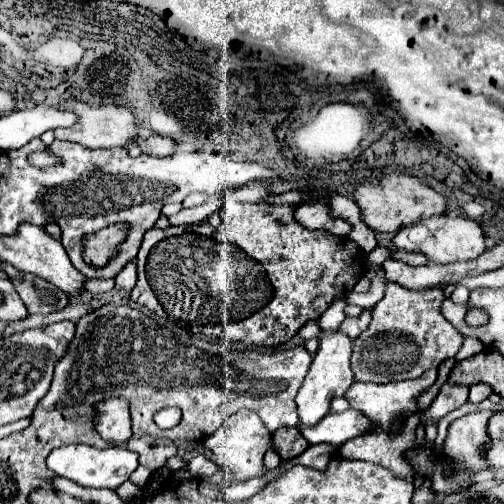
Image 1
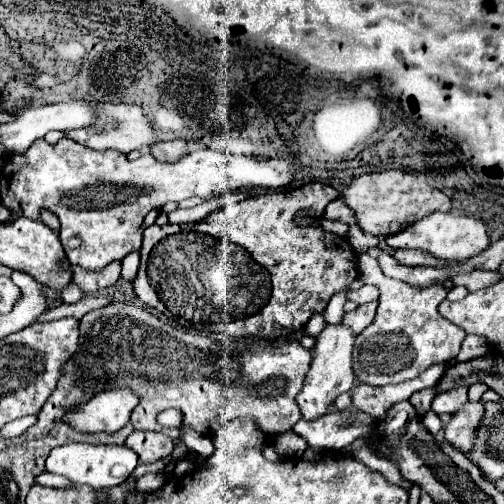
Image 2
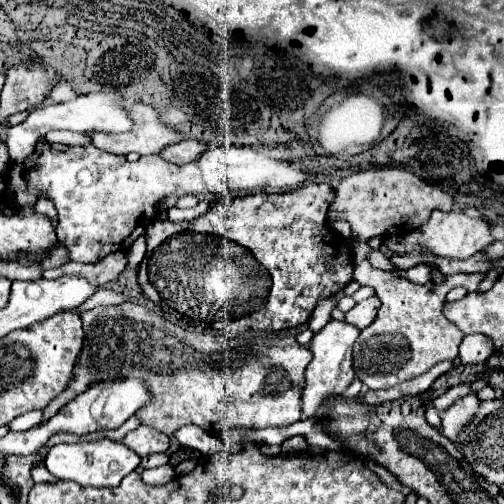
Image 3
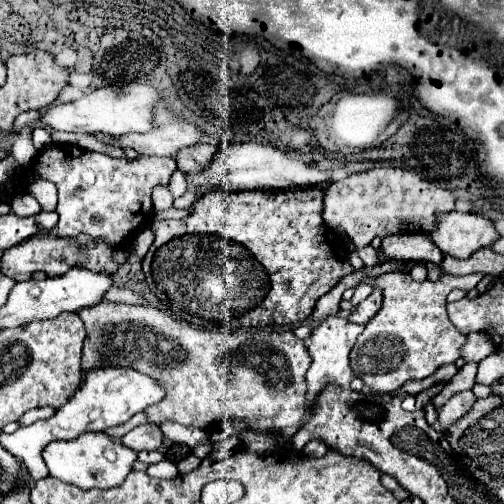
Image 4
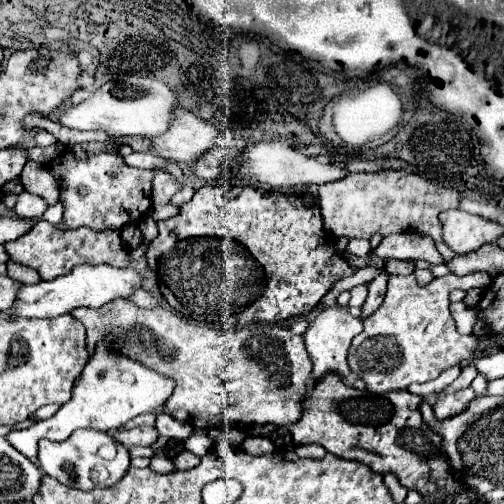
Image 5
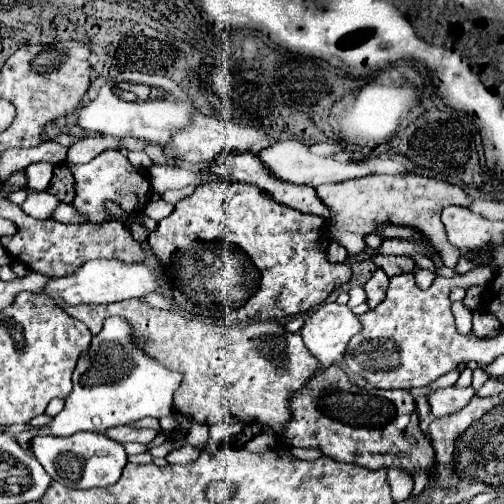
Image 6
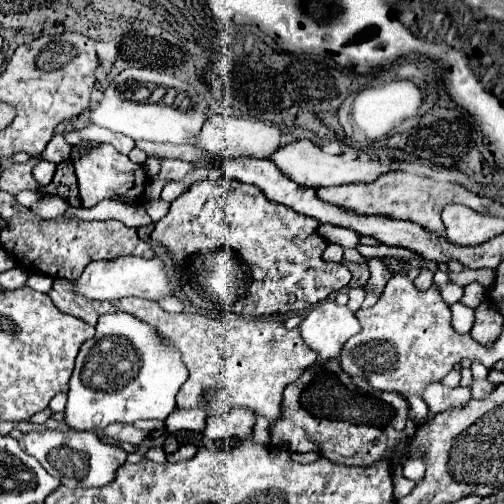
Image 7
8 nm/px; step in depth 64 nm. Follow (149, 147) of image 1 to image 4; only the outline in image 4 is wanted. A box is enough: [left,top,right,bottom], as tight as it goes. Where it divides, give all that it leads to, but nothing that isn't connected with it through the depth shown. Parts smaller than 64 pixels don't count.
[176,144,218,174]

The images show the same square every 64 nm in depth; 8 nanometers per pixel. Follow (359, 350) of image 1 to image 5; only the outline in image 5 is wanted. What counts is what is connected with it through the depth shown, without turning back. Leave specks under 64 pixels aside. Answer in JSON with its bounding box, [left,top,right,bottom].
[348,272,492,392]

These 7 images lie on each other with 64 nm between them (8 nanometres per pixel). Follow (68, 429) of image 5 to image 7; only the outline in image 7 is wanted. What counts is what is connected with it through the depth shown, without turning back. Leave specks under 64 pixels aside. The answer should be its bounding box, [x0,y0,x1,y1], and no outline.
[66,312,188,430]

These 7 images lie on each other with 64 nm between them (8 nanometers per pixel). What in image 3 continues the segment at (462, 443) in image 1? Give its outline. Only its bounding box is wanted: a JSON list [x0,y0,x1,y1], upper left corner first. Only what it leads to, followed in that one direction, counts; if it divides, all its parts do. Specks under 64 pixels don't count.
[440,394,480,440]

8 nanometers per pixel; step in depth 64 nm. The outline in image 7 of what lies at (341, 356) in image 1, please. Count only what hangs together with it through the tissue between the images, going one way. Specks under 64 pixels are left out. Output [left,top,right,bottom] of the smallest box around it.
[300,300,360,360]

